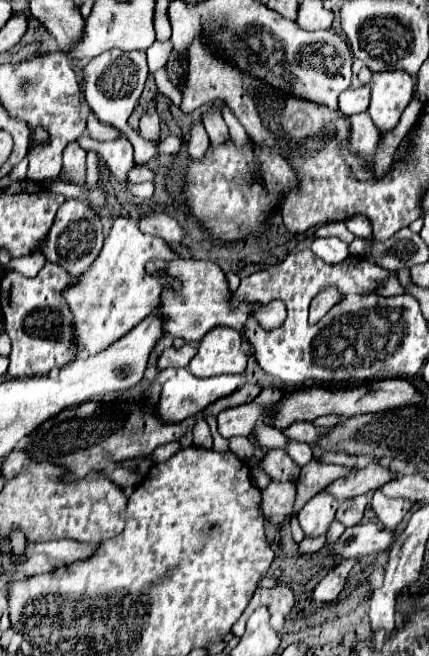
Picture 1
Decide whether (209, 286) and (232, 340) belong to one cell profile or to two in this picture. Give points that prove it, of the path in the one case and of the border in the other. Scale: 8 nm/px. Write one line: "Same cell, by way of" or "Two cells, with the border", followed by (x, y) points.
Two cells, with the border (197, 343), (202, 340), (202, 337), (206, 336), (206, 333), (219, 326), (236, 329), (236, 331), (243, 334)

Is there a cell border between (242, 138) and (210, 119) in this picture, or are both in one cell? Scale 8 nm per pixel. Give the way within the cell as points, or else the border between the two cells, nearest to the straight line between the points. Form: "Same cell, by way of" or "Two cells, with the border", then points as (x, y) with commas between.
Two cells, with the border (221, 110), (222, 117), (229, 129), (229, 140)

